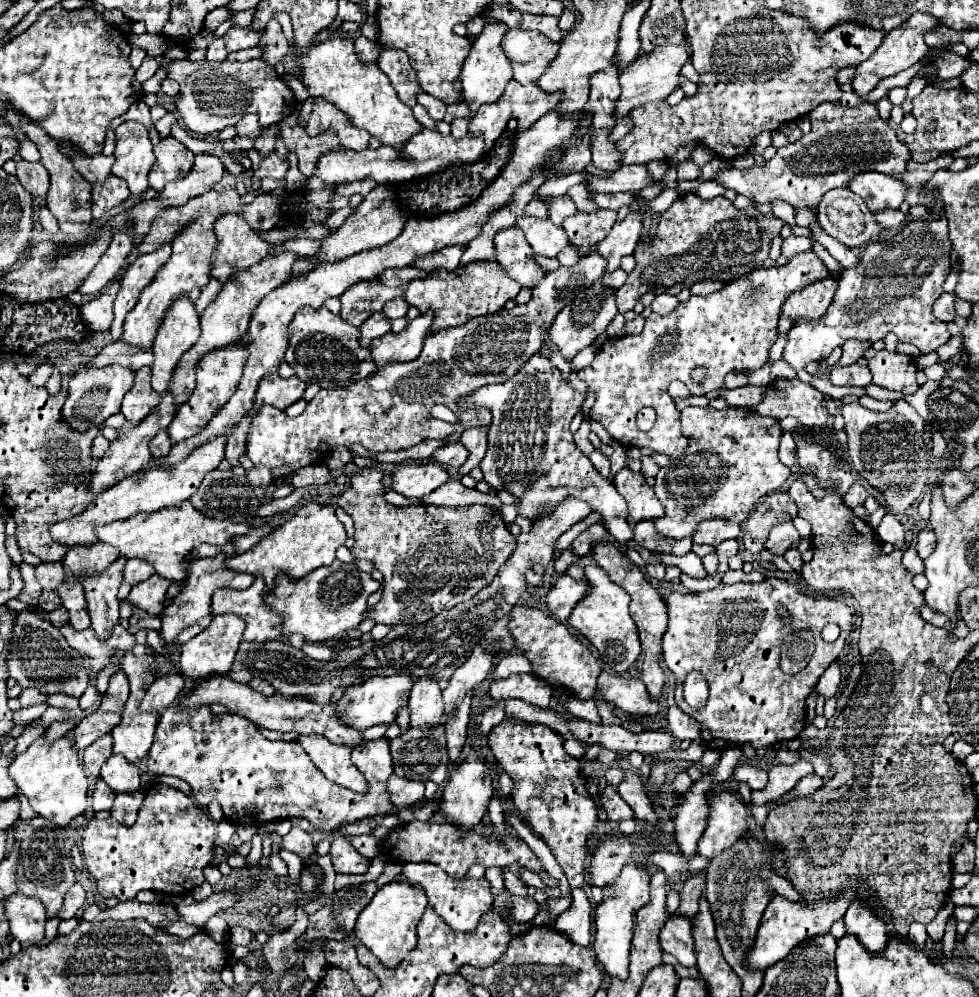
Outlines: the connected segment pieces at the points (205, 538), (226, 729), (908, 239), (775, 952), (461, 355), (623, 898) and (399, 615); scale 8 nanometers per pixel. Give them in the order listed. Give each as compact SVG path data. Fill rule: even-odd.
M184 502L176 508L162 508L152 514L136 514L128 520L96 528L96 536L100 542L118 548L120 556L124 558L138 558L152 564L156 574L164 576L170 582L186 578L186 570L182 562L184 556L190 554L196 546L206 542L220 548L230 536L244 534L244 532L248 532L248 524L234 524L230 520L224 522L212 520L202 512L198 512L190 502Z
M168 706L166 712L160 716L156 726L154 744L148 752L148 770L156 776L176 776L190 784L192 796L196 798L198 806L208 806L214 798L222 804L224 816L234 822L248 822L260 824L270 820L284 820L292 816L306 818L316 830L338 830L344 824L362 820L374 814L388 814L392 812L392 802L386 792L386 782L392 770L392 758L388 748L388 738L378 738L364 742L352 750L352 762L368 780L368 792L356 793L348 788L340 788L338 784L328 782L322 772L308 760L308 754L296 742L270 742L266 740L258 726L252 724L244 716L236 714L212 714L208 706L200 706L196 710L178 710L176 706Z
M934 198L928 208L934 212L928 220L912 220L896 236L868 244L860 254L856 268L844 270L836 296L818 322L796 322L788 332L782 360L794 370L802 370L808 362L826 358L836 346L848 338L876 342L894 332L902 344L916 346L922 354L934 352L950 340L946 324L932 316L934 300L944 292L942 282L950 272L952 242L948 238L942 202Z
M850 888L850 890L844 890L834 902L816 902L816 904L804 904L804 906L794 904L794 902L782 898L782 896L774 896L770 900L764 916L762 916L756 940L754 940L752 948L748 950L744 966L750 972L764 972L772 964L784 960L784 956L788 956L800 942L804 942L804 940L808 940L812 936L830 932L830 926L844 916L846 908L850 906L850 902L854 898L854 892L856 890Z
M592 250L590 256L580 258L580 262L572 268L560 266L554 272L548 272L546 278L540 280L538 286L532 288L532 298L526 304L518 304L512 310L502 308L500 312L480 316L476 320L470 320L462 326L440 330L430 334L424 340L422 354L406 364L386 364L384 368L376 370L372 376L358 380L350 384L348 388L334 388L334 390L320 390L306 406L306 410L300 416L288 416L286 412L272 408L272 406L262 406L260 412L256 414L250 432L248 432L248 458L254 462L254 470L246 474L248 482L254 486L266 486L272 484L278 478L284 478L288 474L294 474L302 466L322 462L330 450L336 446L346 446L350 448L352 444L362 444L366 450L372 454L386 452L386 450L404 450L410 448L422 440L436 438L444 440L448 434L458 432L462 434L468 428L488 428L490 424L490 412L486 408L474 408L474 410L458 410L456 408L456 398L462 394L468 394L484 384L496 384L510 380L522 364L534 356L542 344L542 334L550 328L552 320L556 318L556 312L564 308L564 304L572 304L574 296L584 292L588 284L594 284L602 276L606 268L604 258ZM434 404L446 404L456 412L456 418L460 418L460 424L448 424L442 420L436 420L432 416L432 406Z
M630 862L620 872L618 880L608 884L604 888L604 900L596 908L594 924L596 924L596 936L594 936L594 954L596 962L602 966L602 972L610 978L626 980L628 978L628 956L630 956L630 940L636 920L636 910L644 904L648 904L648 882L650 874L646 870L646 864L642 862Z
M358 470L352 476L348 490L338 498L338 506L352 516L356 534L354 546L350 548L354 558L364 558L374 562L374 568L384 574L382 600L364 612L364 618L374 622L382 622L388 626L396 624L422 624L438 616L444 608L452 608L460 602L476 596L482 586L488 586L496 574L496 570L508 560L508 556L516 548L516 536L510 532L502 514L490 506L404 506L396 508L382 498L382 470Z

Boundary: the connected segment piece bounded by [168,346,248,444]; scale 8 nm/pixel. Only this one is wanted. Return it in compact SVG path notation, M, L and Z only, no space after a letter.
M226 346L226 348L220 348L220 350L204 356L198 362L198 366L196 366L196 390L192 392L188 404L182 404L182 408L174 416L172 424L168 426L168 436L170 436L172 444L182 442L182 440L190 438L192 434L198 434L208 424L208 420L216 414L216 410L232 396L232 392L236 390L236 384L242 376L242 366L244 366L246 356L248 356L248 352L244 348L234 350L234 348Z

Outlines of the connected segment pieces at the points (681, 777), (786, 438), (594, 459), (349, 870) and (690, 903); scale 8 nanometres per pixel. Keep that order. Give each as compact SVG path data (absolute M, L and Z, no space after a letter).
M680 772L680 774L674 778L672 788L674 788L676 792L682 792L682 794L684 794L692 784L694 784L694 782L692 782L692 778L690 778L686 772Z
M785 432L780 440L778 456L780 461L788 467L792 467L796 462L794 456L795 447L796 445L792 434Z
M594 450L588 458L590 458L590 462L594 464L594 468L596 468L604 478L610 476L610 460L608 460L606 456L602 456L598 450Z
M336 836L332 840L332 864L336 872L344 874L364 874L370 866L370 860L354 850L354 846L348 842L346 836Z
M704 876L686 878L682 892L680 892L680 906L678 906L676 914L694 918L698 912L698 898L702 896L702 892L704 892Z

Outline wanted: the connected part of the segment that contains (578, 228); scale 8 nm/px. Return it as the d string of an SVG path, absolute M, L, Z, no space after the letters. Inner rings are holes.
M598 210L592 214L578 212L576 216L566 218L564 230L572 244L592 246L604 240L604 236L610 232L614 222L616 222L616 212L608 212L608 210Z

